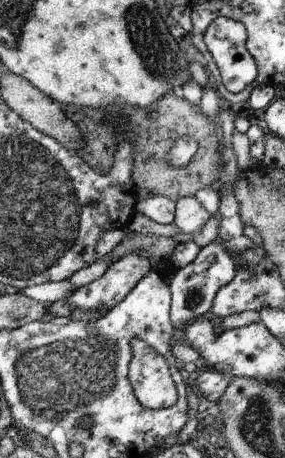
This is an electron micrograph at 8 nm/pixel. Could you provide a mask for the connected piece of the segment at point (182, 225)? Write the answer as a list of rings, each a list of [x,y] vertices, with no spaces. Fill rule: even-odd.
[[[195,196],[182,197],[176,201],[174,224],[184,234],[190,234],[190,236],[198,234],[208,222],[208,218],[210,214]]]

